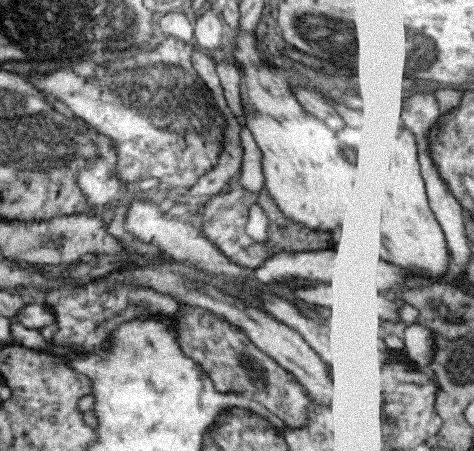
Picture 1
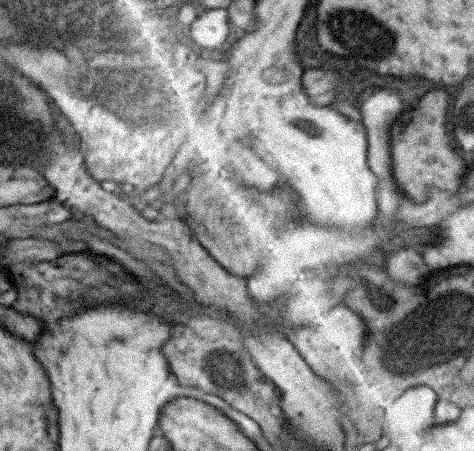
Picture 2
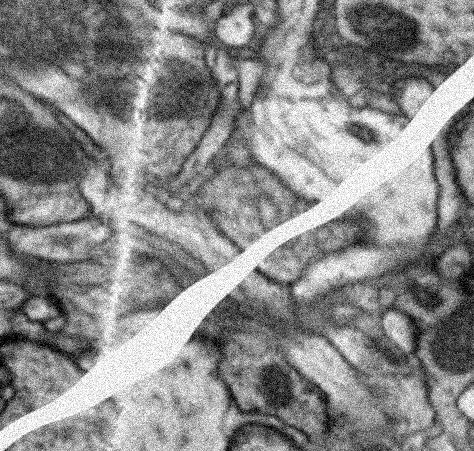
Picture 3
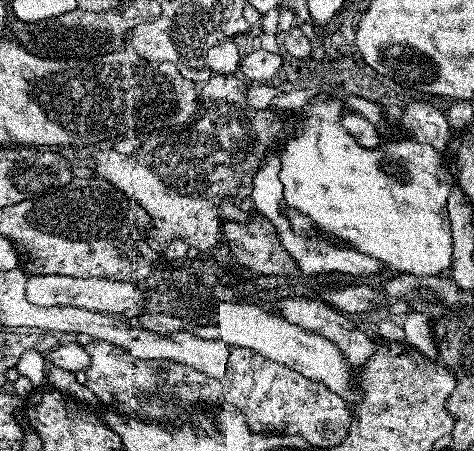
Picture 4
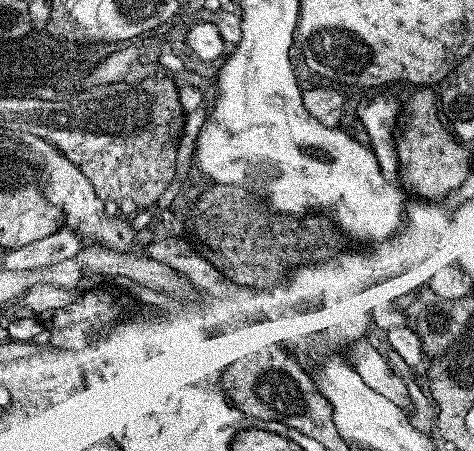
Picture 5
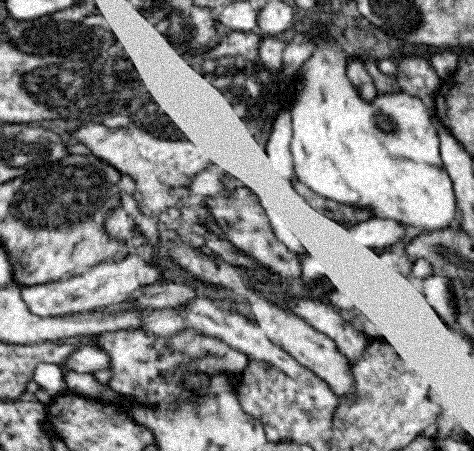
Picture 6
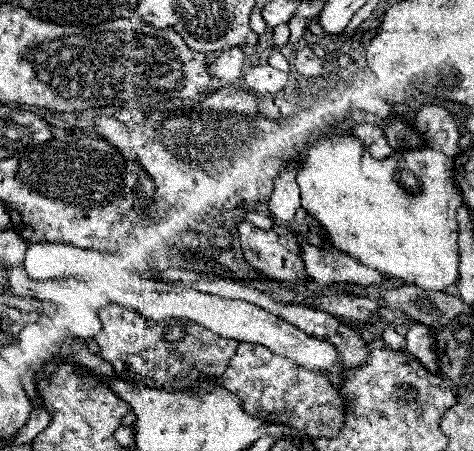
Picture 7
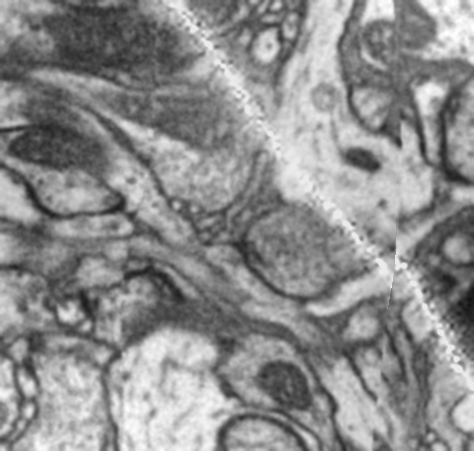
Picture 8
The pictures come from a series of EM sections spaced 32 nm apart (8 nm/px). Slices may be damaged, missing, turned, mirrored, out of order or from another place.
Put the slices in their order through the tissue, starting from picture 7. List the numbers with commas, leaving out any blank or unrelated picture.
7, 4, 6, 1, 3, 2, 8, 5

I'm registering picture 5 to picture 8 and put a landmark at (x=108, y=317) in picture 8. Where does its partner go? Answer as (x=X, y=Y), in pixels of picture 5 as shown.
(x=67, y=328)

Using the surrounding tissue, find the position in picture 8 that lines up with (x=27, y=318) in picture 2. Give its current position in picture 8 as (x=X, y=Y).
(x=100, y=346)

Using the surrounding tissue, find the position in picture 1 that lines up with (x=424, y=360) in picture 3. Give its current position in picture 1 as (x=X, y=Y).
(x=437, y=372)

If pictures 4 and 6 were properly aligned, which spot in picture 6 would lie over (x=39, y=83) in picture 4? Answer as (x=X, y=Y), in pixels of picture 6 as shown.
(x=31, y=75)

